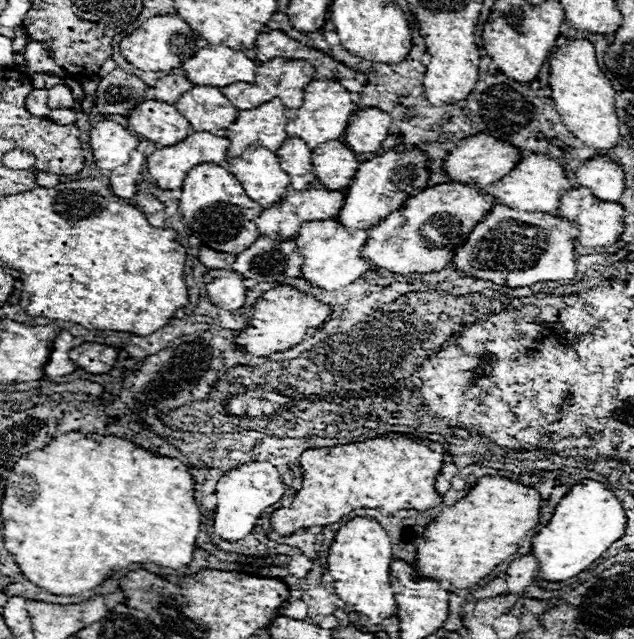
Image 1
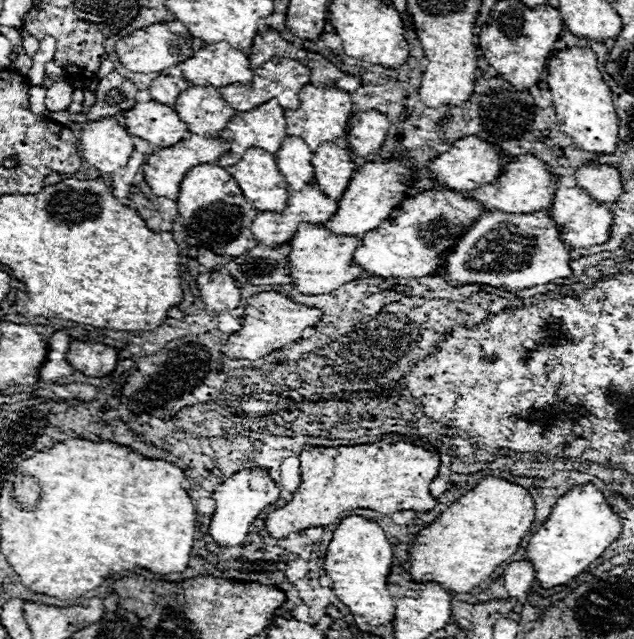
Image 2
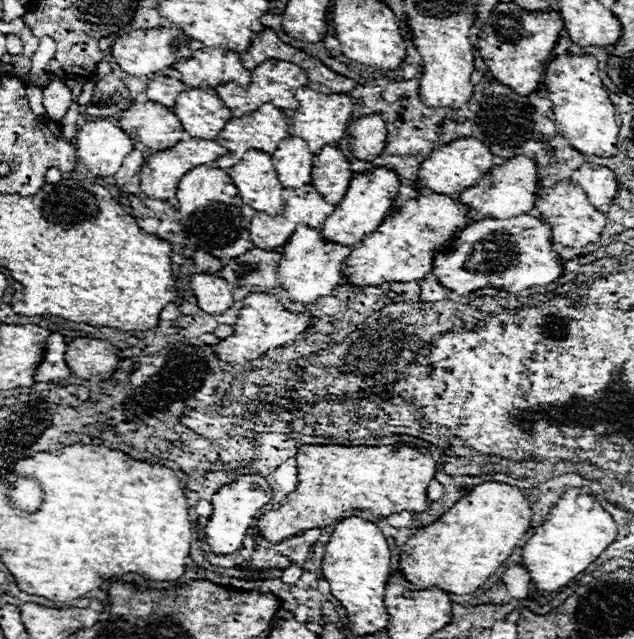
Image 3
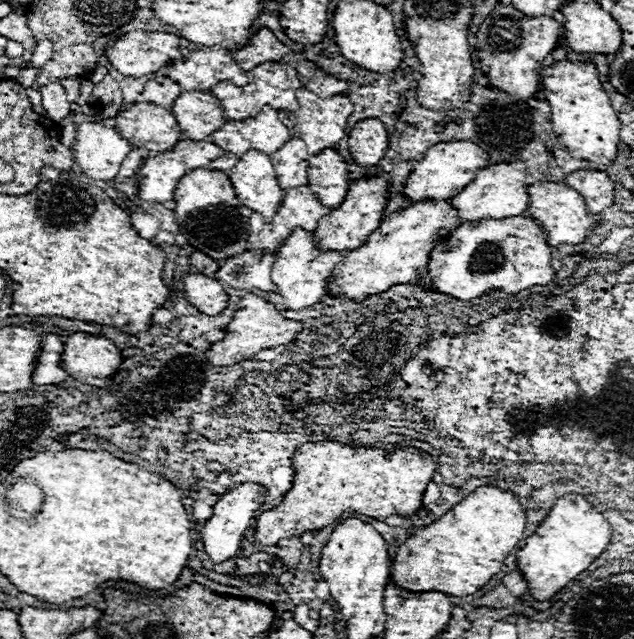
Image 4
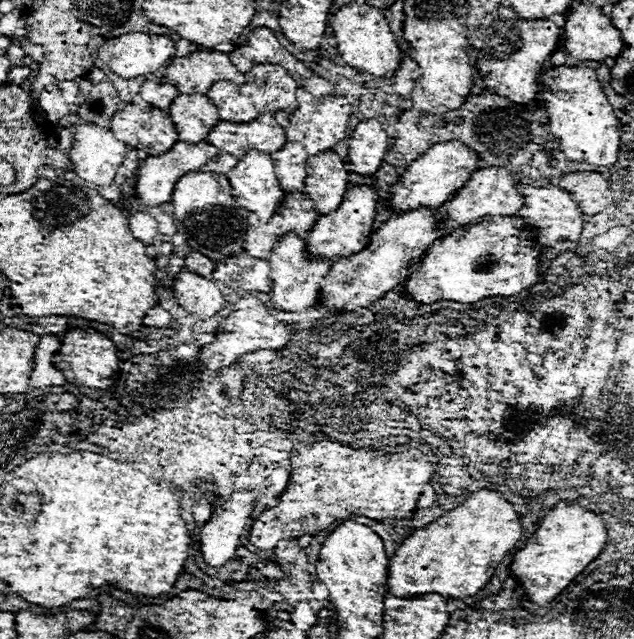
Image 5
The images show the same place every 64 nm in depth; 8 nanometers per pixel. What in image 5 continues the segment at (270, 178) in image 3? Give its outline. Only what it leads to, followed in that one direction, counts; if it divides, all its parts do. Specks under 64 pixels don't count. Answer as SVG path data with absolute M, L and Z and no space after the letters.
M246 152L240 158L240 162L230 172L226 172L226 176L230 178L232 192L234 192L234 198L238 200L238 204L250 212L256 212L260 216L260 220L268 222L272 218L272 214L276 212L276 208L280 206L280 200L284 194L284 190L278 184L276 172L274 172L272 156L266 152Z

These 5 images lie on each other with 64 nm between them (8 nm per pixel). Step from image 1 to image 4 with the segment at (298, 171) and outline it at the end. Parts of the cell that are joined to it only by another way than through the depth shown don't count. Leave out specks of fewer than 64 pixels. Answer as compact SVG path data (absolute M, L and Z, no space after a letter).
M290 138L288 144L282 144L272 156L272 164L278 176L280 188L298 188L308 184L308 150L304 140L300 138Z

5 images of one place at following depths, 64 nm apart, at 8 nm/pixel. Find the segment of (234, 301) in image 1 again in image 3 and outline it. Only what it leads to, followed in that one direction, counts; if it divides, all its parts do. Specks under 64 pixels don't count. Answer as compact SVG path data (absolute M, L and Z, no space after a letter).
M194 274L190 278L192 292L198 300L200 310L208 314L224 314L234 304L232 284L228 284L222 276L214 274Z

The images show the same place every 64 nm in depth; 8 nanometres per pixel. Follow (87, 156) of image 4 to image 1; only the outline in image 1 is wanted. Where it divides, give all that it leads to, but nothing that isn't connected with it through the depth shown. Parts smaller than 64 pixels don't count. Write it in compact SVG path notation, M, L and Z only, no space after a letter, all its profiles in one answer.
M100 120L90 130L90 150L92 150L92 158L94 158L96 166L102 168L102 170L114 170L118 166L124 166L130 160L130 152L136 150L138 144L140 144L140 138L138 136L134 136L124 126L120 126L118 122L112 122L112 120Z

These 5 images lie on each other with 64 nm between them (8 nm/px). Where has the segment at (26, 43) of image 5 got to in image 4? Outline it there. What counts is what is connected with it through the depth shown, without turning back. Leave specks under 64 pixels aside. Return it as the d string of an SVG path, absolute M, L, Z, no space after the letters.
M40 40L38 46L36 46L34 52L32 52L30 64L32 64L34 68L42 68L50 58L52 58L52 42L50 42L50 40Z

